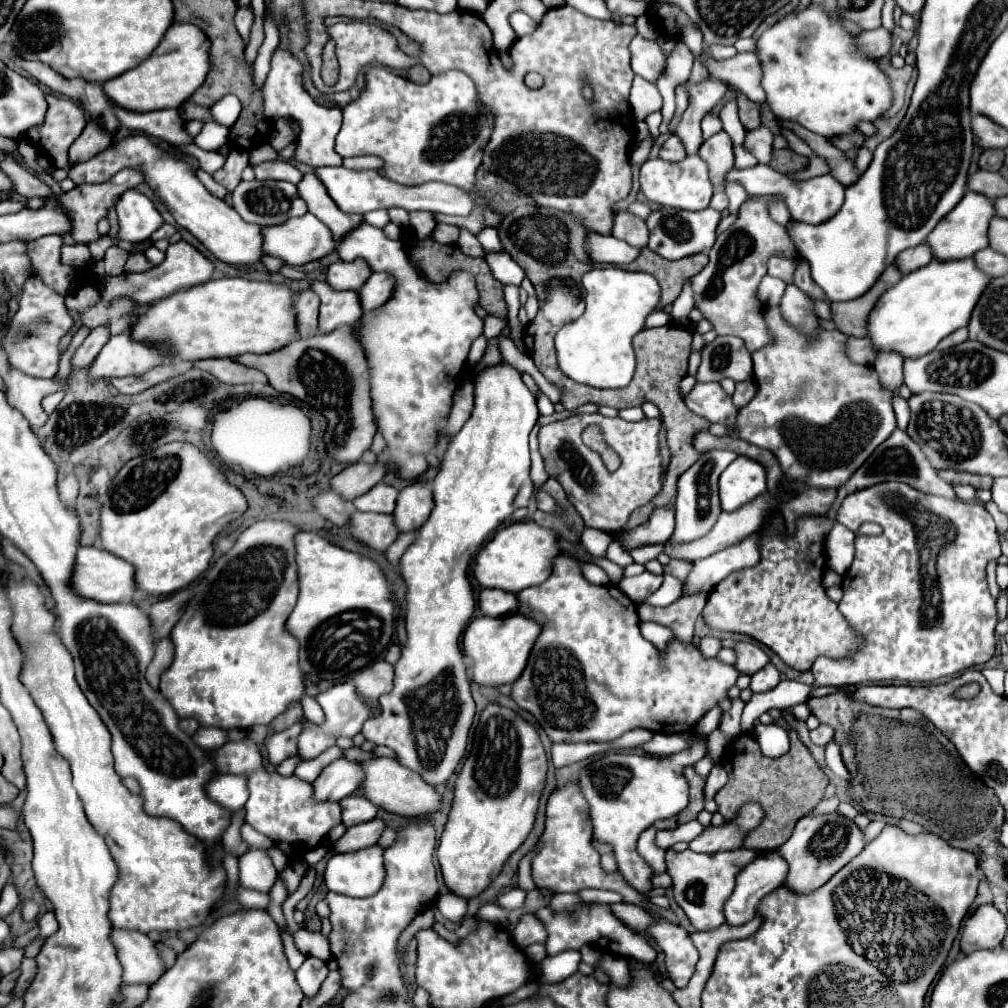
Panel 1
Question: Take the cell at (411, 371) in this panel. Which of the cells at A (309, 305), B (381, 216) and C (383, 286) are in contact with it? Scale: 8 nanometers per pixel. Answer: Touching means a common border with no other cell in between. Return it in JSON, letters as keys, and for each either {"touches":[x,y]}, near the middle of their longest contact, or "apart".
{"A":"apart","B":{"touches":[372,225]},"C":{"touches":[392,294]}}

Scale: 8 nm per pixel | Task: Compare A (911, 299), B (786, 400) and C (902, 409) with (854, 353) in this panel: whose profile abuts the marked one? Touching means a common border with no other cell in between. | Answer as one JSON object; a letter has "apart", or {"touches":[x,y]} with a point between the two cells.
{"A":{"touches":[872,343]},"B":{"touches":[849,357]},"C":"apart"}

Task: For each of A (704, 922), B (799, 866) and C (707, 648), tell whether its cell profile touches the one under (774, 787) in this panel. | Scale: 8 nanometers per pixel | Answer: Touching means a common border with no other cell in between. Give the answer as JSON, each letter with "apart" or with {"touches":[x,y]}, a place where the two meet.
{"A":{"touches":[752,848]},"B":{"touches":[792,830]},"C":"apart"}

